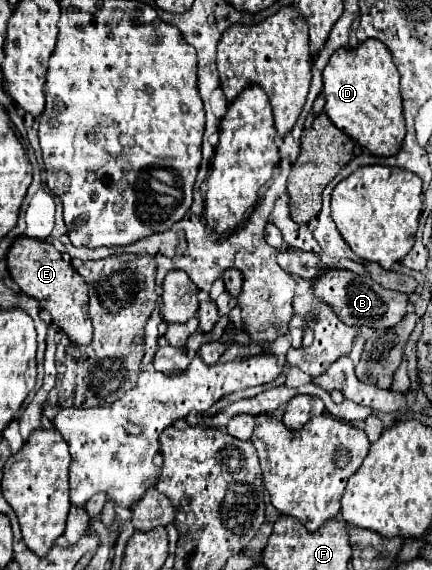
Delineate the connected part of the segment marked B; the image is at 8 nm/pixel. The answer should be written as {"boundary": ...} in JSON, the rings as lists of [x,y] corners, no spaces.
{"boundary":[[[326,269],[322,277],[314,277],[312,281],[312,293],[320,301],[324,301],[342,323],[354,325],[354,327],[374,327],[374,329],[386,329],[398,323],[398,317],[404,317],[406,313],[406,299],[408,295],[396,293],[390,289],[384,289],[372,277],[352,273],[348,269]]]}

